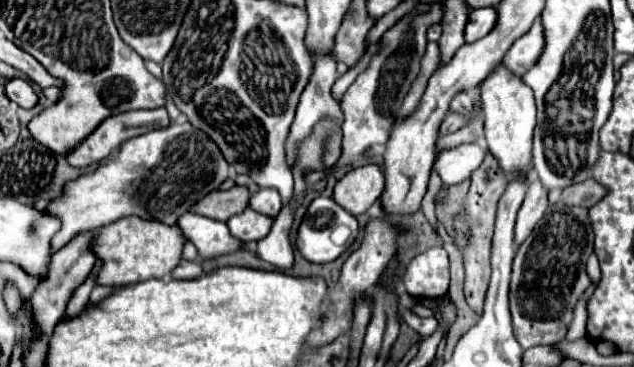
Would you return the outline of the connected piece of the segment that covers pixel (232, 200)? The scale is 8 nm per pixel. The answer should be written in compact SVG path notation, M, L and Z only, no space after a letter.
M234 185L228 191L212 191L208 197L200 199L200 205L196 205L194 213L216 221L228 221L232 215L238 215L248 207L248 199L248 187Z

